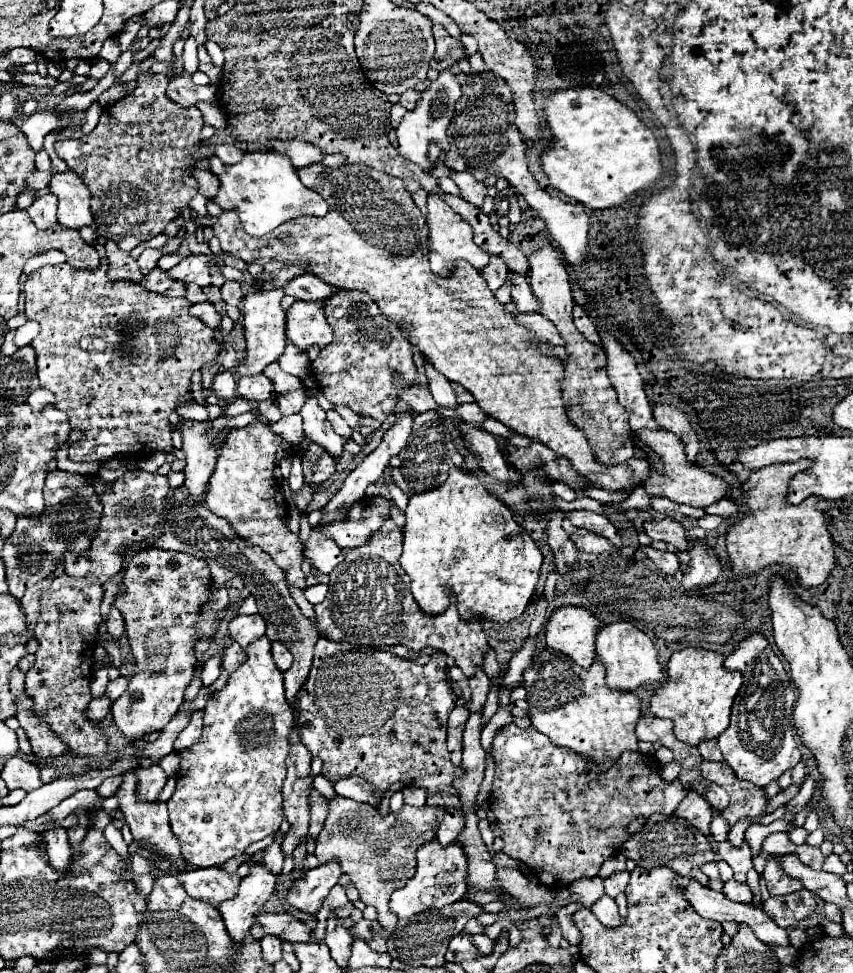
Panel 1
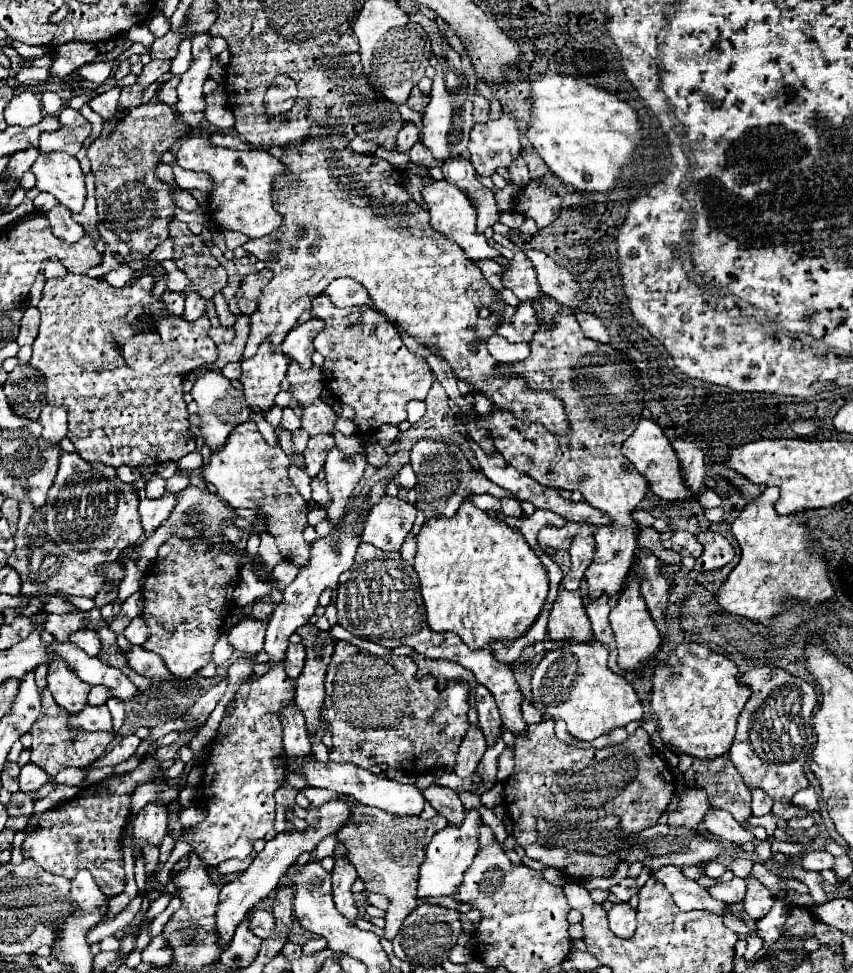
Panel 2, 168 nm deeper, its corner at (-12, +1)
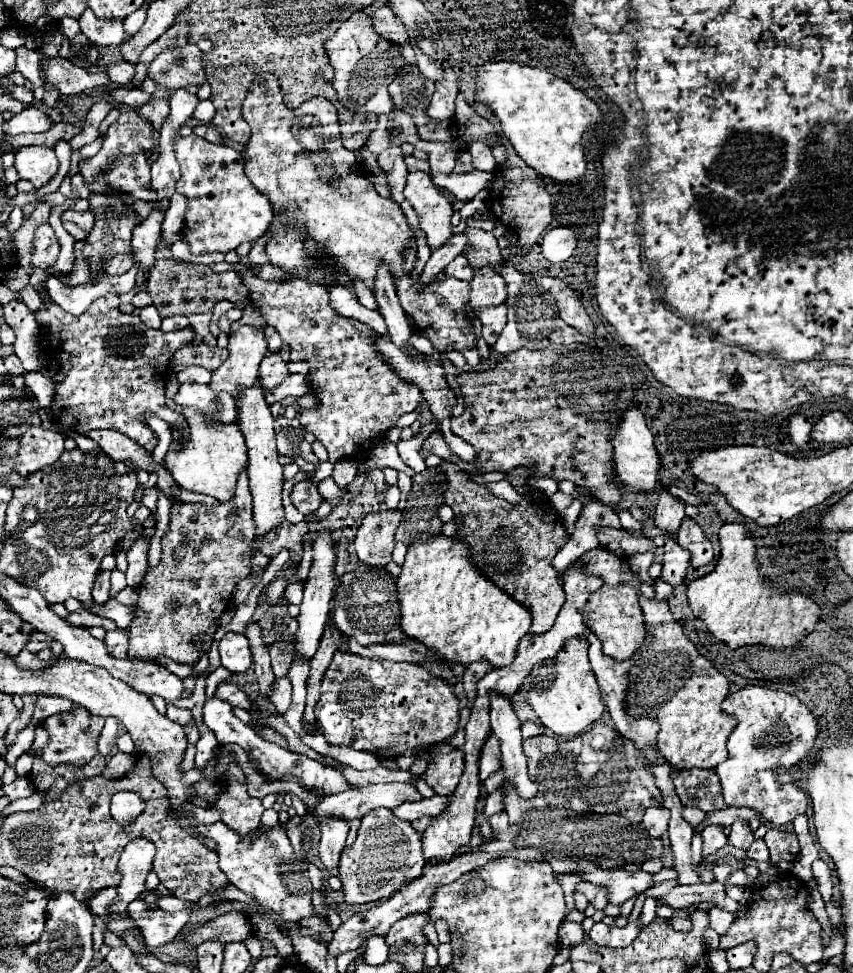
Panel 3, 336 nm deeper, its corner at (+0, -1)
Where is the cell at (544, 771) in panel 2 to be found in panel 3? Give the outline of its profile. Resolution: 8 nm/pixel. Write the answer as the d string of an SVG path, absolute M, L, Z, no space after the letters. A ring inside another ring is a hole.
M601 724L599 738L593 738L593 732L585 732L571 740L533 736L523 740L523 750L529 758L529 776L537 784L539 792L533 800L521 800L521 796L513 794L513 786L503 786L503 804L509 814L509 822L519 820L521 814L529 810L567 808L573 812L621 814L631 824L639 824L647 808L661 806L661 792L657 792L645 758L637 752L637 746L631 740L625 740L611 726Z

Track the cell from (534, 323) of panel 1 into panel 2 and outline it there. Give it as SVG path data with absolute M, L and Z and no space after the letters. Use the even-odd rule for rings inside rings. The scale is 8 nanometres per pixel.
M521 302L517 306L517 312L497 326L497 334L509 342L529 342L537 326L539 322L535 318L535 310L531 308L531 302Z

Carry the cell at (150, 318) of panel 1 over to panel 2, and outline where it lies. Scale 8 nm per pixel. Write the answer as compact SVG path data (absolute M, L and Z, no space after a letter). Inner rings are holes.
M71 272L63 278L51 278L51 280L45 282L43 296L37 304L37 308L41 312L41 326L39 326L39 336L33 342L33 358L31 358L29 364L33 368L37 368L47 380L47 392L45 392L47 402L51 406L65 406L67 408L69 440L75 444L77 454L87 462L105 462L105 464L115 466L115 468L119 468L121 464L127 464L127 466L155 466L155 464L161 464L161 462L167 462L167 460L177 462L197 448L195 442L193 442L193 434L189 432L189 412L187 412L187 404L183 402L183 396L181 396L181 382L193 368L217 360L217 346L207 336L207 330L209 330L211 324L209 324L207 316L201 316L195 322L187 322L183 318L173 318L173 316L163 314L161 300L155 300L151 290L153 290L153 278L149 274L135 280L135 284L129 286L129 288L113 288L101 278L89 278L85 274L71 274Z

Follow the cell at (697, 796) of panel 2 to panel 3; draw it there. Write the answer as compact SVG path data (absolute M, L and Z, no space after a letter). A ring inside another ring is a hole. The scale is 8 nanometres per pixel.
M649 808L643 816L643 826L649 830L653 838L661 838L667 832L669 810L667 808Z

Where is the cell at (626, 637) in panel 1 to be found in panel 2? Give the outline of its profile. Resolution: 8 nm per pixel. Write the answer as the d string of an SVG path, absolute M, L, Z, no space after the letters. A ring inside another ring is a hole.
M631 572L623 590L621 590L621 594L619 594L619 600L617 600L615 608L609 614L609 622L611 622L611 628L615 632L617 650L619 650L619 666L623 670L631 670L641 660L647 660L661 644L661 634L659 634L657 626L653 624L653 618L651 618L651 614L645 606L645 600L643 600L639 588L641 588L641 578L635 572Z

